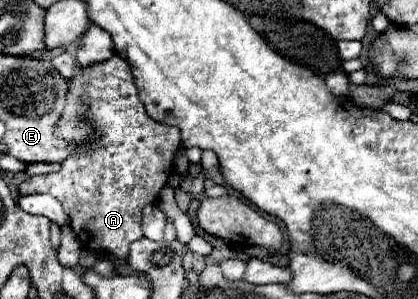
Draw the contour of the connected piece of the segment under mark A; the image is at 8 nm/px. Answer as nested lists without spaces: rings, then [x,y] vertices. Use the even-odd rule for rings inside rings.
[[[114,55],[110,61],[94,65],[92,69],[82,69],[70,81],[68,103],[64,109],[64,117],[56,127],[56,135],[72,141],[84,141],[84,149],[68,157],[58,173],[34,175],[18,185],[18,191],[24,195],[48,193],[56,197],[64,205],[64,211],[70,217],[70,225],[80,237],[84,249],[106,249],[124,259],[128,255],[130,243],[142,239],[142,209],[158,199],[158,191],[166,185],[168,175],[172,173],[174,153],[180,145],[180,129],[148,117],[142,101],[138,99],[138,89],[134,85],[130,65]]]

